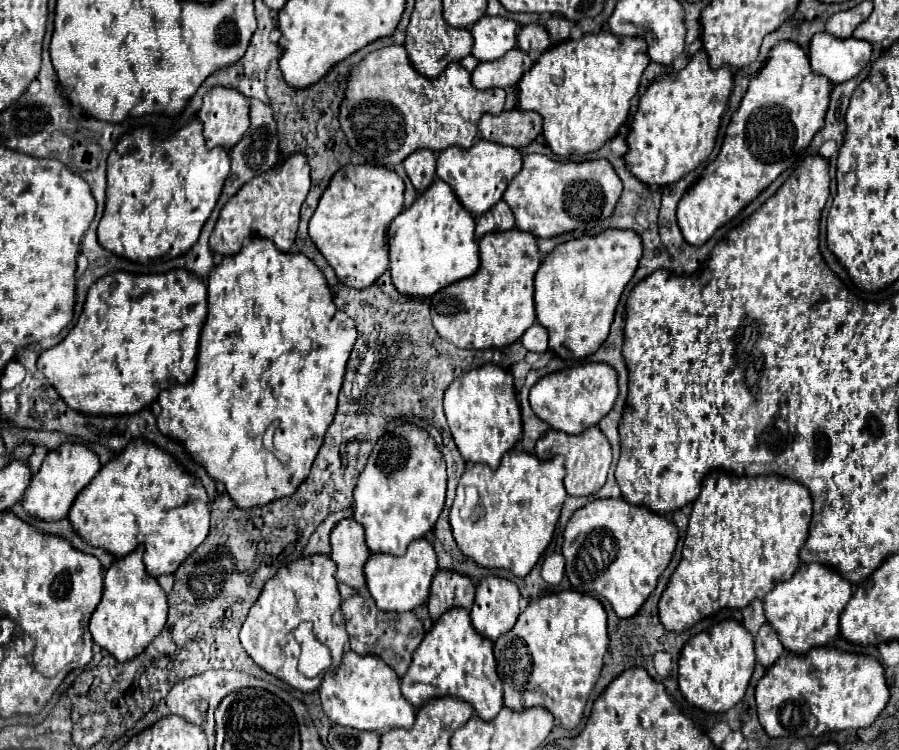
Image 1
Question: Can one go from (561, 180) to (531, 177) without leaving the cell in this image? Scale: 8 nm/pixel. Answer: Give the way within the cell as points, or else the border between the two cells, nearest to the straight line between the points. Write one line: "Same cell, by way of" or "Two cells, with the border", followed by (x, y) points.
Same cell, by way of (546, 180)

